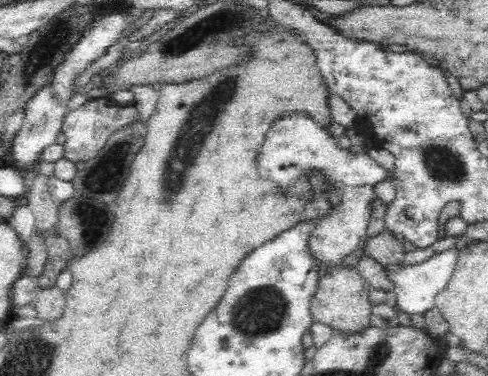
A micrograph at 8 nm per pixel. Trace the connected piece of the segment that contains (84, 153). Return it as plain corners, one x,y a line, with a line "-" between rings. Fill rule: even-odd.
106,96
98,100
87,101
82,107
68,111
61,132
66,137
63,143
64,156
66,160
72,163
80,161
88,162
98,156
98,152
104,150
106,141
114,134
121,131
122,128
130,128
130,124
142,120
146,113
143,106
137,102
132,102
126,106
117,106
116,102

